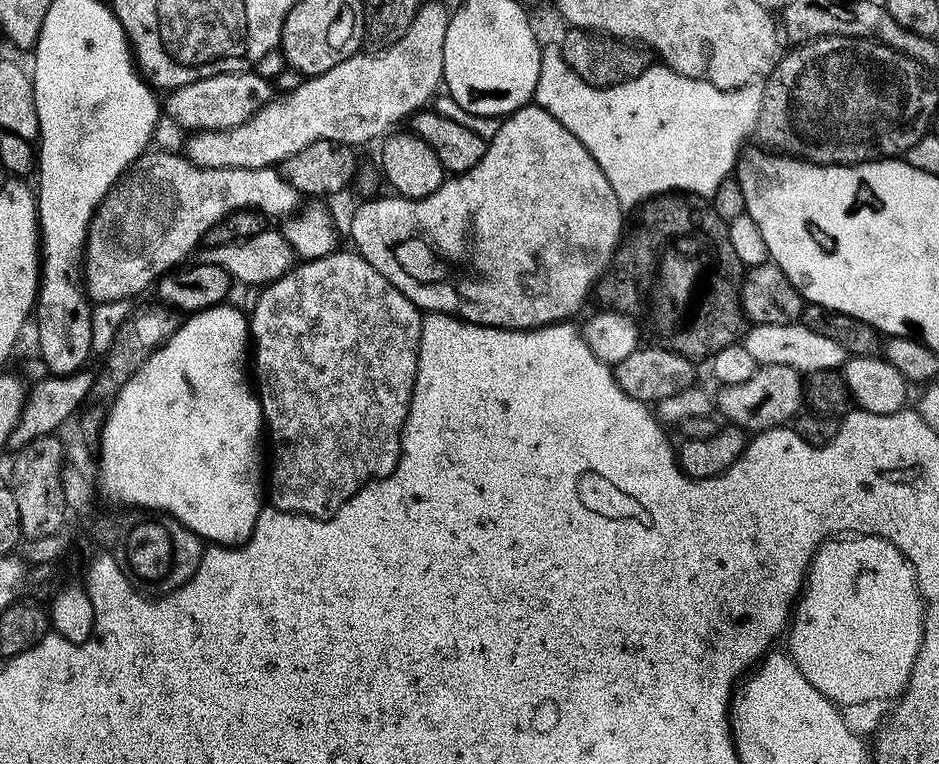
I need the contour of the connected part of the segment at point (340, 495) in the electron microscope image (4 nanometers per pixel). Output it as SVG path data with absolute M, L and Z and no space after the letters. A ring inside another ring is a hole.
M337 250L328 256L323 256L318 260L305 260L297 263L295 268L283 276L281 280L276 280L272 284L267 285L263 289L264 292L256 300L256 309L250 312L250 344L254 349L254 384L257 389L264 388L260 396L260 404L264 408L264 418L266 421L266 432L276 445L272 448L272 468L270 464L270 496L272 492L271 507L276 508L279 512L297 512L300 516L313 516L315 520L326 520L329 516L335 516L341 506L347 502L354 494L358 494L361 488L365 488L367 484L371 484L374 480L385 480L392 471L395 470L397 462L400 460L400 439L404 433L404 423L408 417L408 411L412 405L412 391L416 388L416 367L420 358L420 326L422 323L421 309L410 302L410 298L402 295L393 284L386 282L386 278L382 278L382 274L378 274L378 270L374 270L374 266L370 266L370 262L366 262L366 258L362 258L360 253L355 250Z

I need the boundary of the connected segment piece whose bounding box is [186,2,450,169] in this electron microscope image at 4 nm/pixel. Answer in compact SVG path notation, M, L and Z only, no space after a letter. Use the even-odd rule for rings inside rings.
M424 3L418 14L414 14L414 22L404 37L398 43L385 47L381 56L351 56L346 62L326 70L326 74L301 79L301 84L293 92L286 93L282 100L273 99L242 126L225 132L193 135L186 149L188 160L204 169L262 169L279 165L319 140L331 140L334 144L345 144L351 148L358 148L367 140L379 141L385 133L396 128L395 124L403 116L408 118L421 111L437 95L444 78L444 43L449 15L449 9L444 9L440 4Z

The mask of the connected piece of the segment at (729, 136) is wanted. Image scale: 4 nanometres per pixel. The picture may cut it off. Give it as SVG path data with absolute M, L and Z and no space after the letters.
M545 47L540 54L538 86L534 97L536 107L546 110L554 118L558 118L558 122L562 122L562 126L566 126L566 130L570 130L570 134L574 134L574 138L578 138L578 142L582 142L582 146L586 146L586 150L590 150L594 162L598 162L598 166L602 166L602 174L606 174L610 186L614 186L614 194L618 194L621 204L628 208L634 204L636 204L635 206L641 205L643 202L659 198L665 194L691 194L690 192L693 192L694 195L704 196L704 198L713 196L718 190L718 186L722 186L722 182L733 175L736 162L740 159L742 149L745 147L745 145L743 146L744 139L755 133L756 124L760 121L762 114L763 83L748 84L744 88L719 88L705 80L691 80L685 76L680 76L667 66L659 67L648 68L645 72L643 69L627 82L617 83L611 88L595 88L582 78L578 78L578 74L574 74L574 70L570 70L570 66L566 66L564 55L560 53L559 47Z

